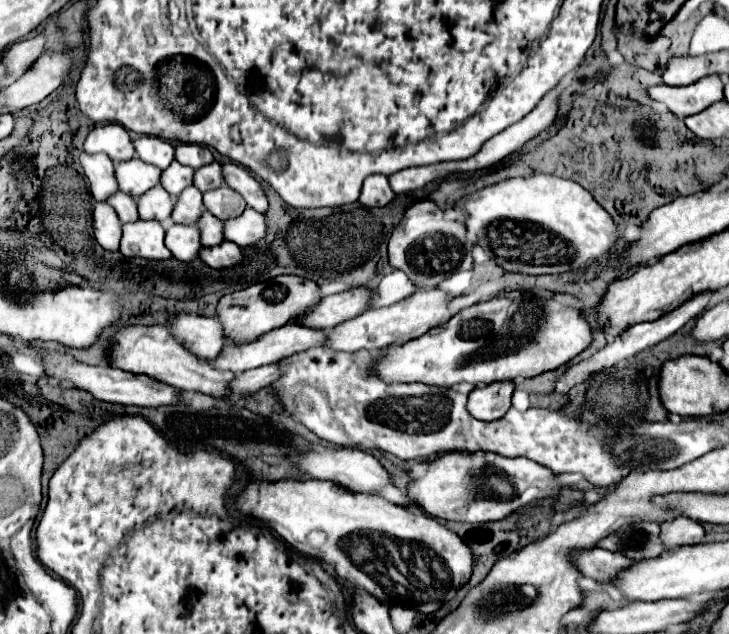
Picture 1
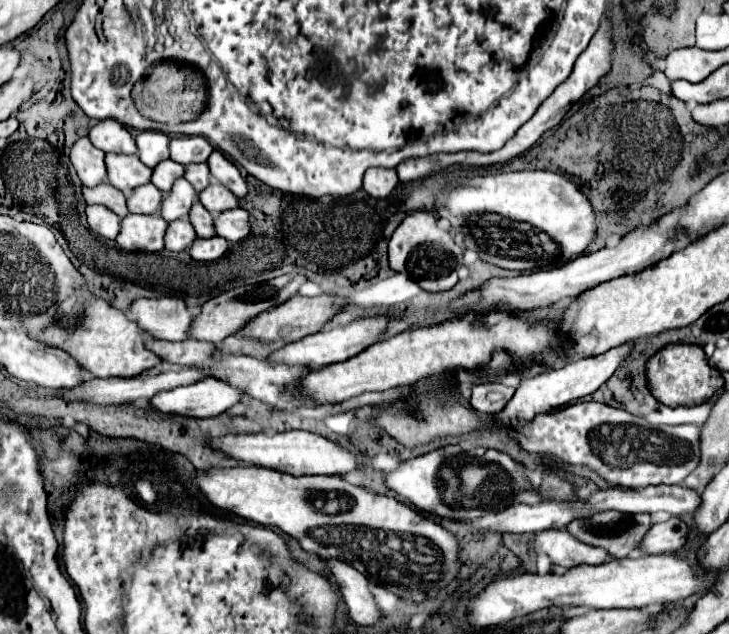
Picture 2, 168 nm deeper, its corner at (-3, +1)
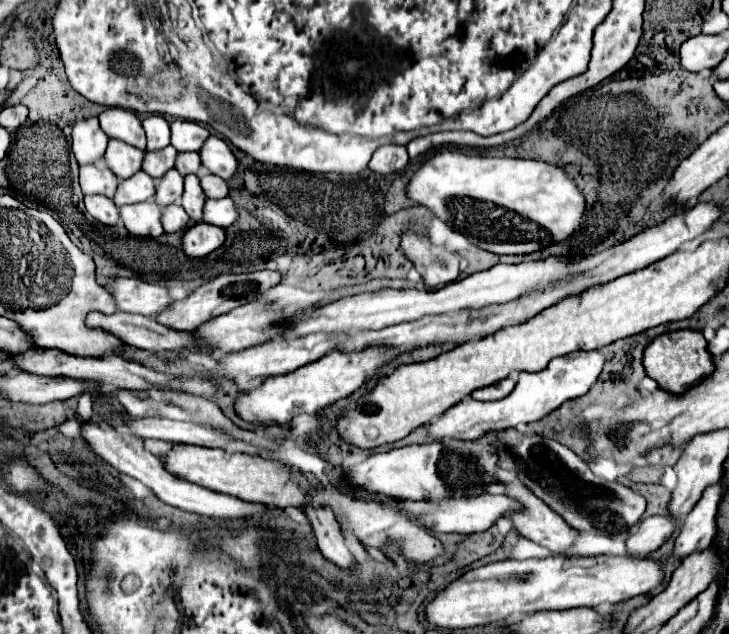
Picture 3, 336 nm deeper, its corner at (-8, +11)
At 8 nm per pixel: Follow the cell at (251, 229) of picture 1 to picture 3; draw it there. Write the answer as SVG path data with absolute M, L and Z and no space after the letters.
M230 197L224 199L206 199L204 203L204 223L216 225L216 227L230 227L238 219L238 211L234 207L234 201Z

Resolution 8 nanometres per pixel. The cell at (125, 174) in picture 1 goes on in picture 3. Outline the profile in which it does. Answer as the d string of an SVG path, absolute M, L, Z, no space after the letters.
M110 139L108 141L108 149L104 153L104 159L108 163L108 167L112 169L112 173L118 179L128 179L132 177L136 171L142 169L142 159L144 159L144 151L118 141L118 139Z

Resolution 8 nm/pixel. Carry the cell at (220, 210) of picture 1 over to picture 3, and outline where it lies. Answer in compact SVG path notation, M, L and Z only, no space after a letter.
M204 175L200 179L200 185L202 185L202 191L206 193L206 197L210 197L210 199L220 199L220 197L228 195L226 181L216 175Z

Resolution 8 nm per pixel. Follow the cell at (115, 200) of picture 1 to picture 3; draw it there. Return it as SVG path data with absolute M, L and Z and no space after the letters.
M82 165L80 167L80 187L84 195L106 195L114 197L118 187L118 177L110 169L98 169L94 165Z

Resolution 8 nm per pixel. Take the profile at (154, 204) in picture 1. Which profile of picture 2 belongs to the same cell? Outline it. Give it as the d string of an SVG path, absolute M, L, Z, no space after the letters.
M153 183L133 189L131 197L127 199L131 213L159 213L159 203L163 203L163 193Z

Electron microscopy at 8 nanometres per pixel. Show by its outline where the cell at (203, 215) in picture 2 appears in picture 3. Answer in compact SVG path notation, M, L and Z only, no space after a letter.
M196 175L184 177L184 193L182 193L182 207L190 215L192 221L202 221L202 207L204 207L206 195L198 183Z

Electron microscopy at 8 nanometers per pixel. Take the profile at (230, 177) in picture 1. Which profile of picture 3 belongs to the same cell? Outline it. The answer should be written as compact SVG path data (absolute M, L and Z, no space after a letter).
M210 135L208 141L204 141L202 149L198 151L200 159L202 159L202 165L222 177L222 179L230 179L234 173L236 173L236 157L232 155L230 147L224 143L224 139L216 137L216 135Z

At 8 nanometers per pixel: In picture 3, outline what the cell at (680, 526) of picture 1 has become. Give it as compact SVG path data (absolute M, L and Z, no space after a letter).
M656 515L644 519L638 529L626 541L626 555L646 557L656 551L666 539L670 539L674 531L674 519L670 515Z

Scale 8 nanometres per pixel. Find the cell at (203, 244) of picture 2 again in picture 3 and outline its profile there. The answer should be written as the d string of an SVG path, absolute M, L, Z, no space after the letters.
M196 223L182 235L182 249L188 257L206 257L224 243L224 229L208 223Z

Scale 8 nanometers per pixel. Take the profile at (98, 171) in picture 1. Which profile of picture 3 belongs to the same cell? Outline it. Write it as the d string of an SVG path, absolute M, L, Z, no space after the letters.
M98 117L76 121L72 125L72 153L80 165L94 163L106 151L108 135L100 129Z

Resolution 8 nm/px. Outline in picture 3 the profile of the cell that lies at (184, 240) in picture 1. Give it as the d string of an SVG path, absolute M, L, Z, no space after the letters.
M166 205L162 209L162 227L166 233L176 233L176 231L182 231L190 225L190 217L188 213L182 209L182 205Z

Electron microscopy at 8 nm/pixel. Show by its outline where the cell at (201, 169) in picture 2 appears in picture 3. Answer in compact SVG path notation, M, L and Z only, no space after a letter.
M178 153L176 155L176 165L174 169L180 175L190 175L190 173L198 173L200 167L200 157L198 153Z

